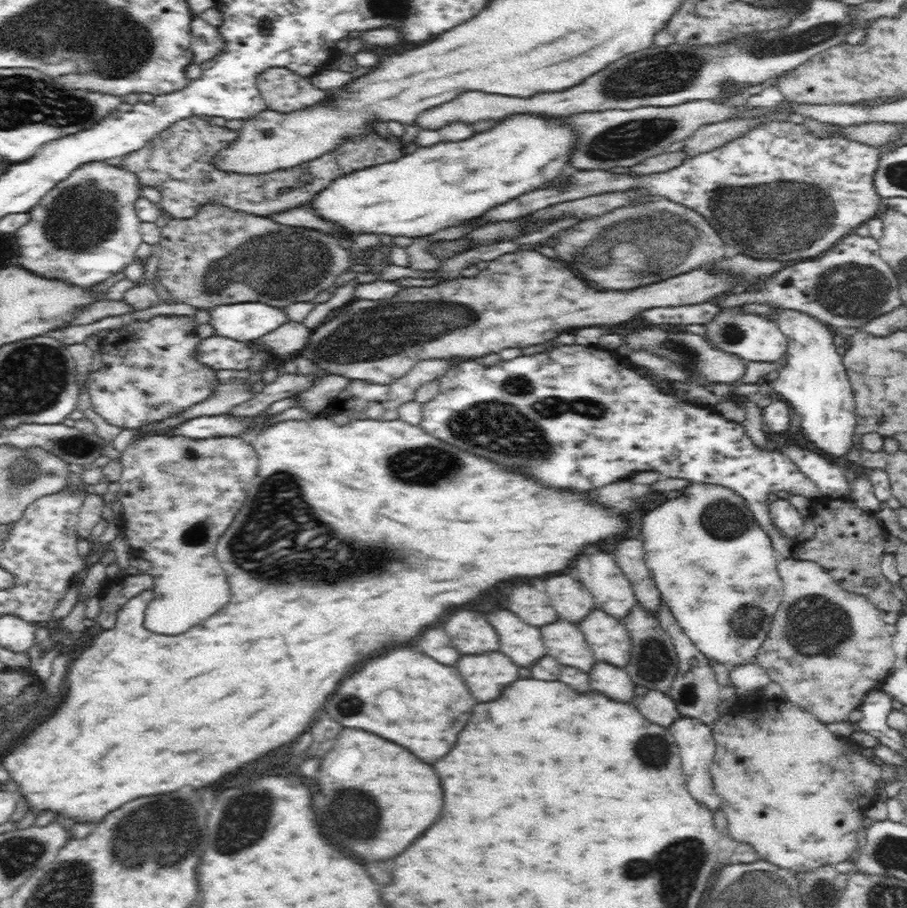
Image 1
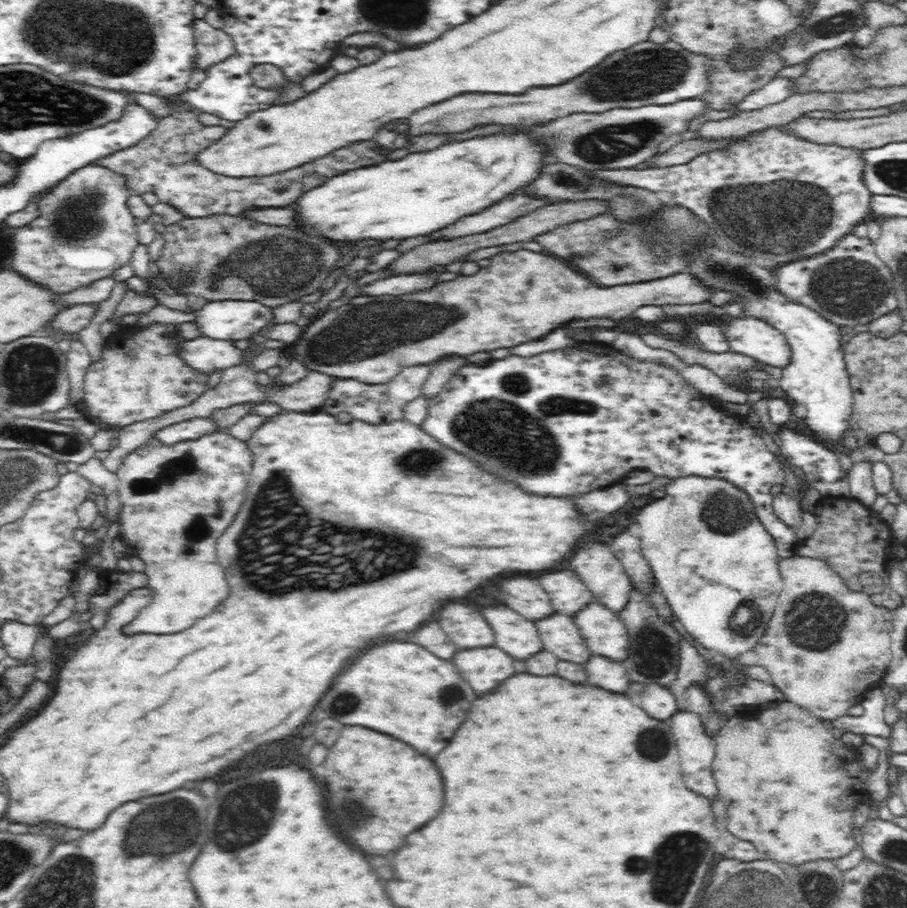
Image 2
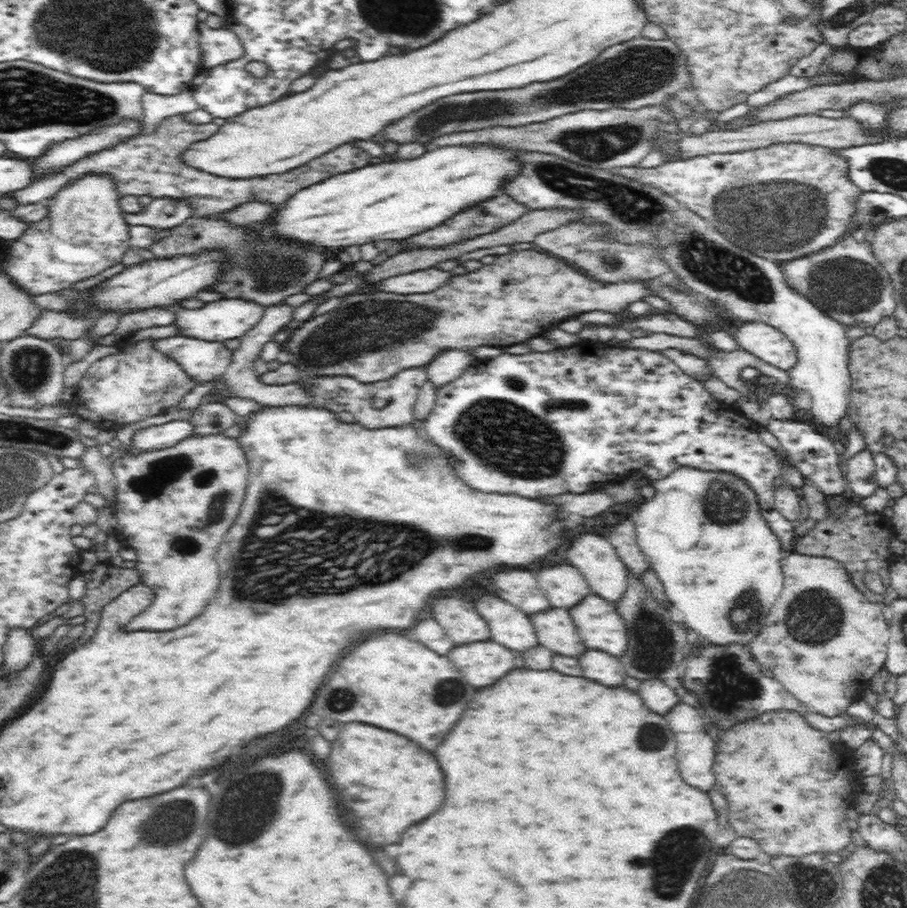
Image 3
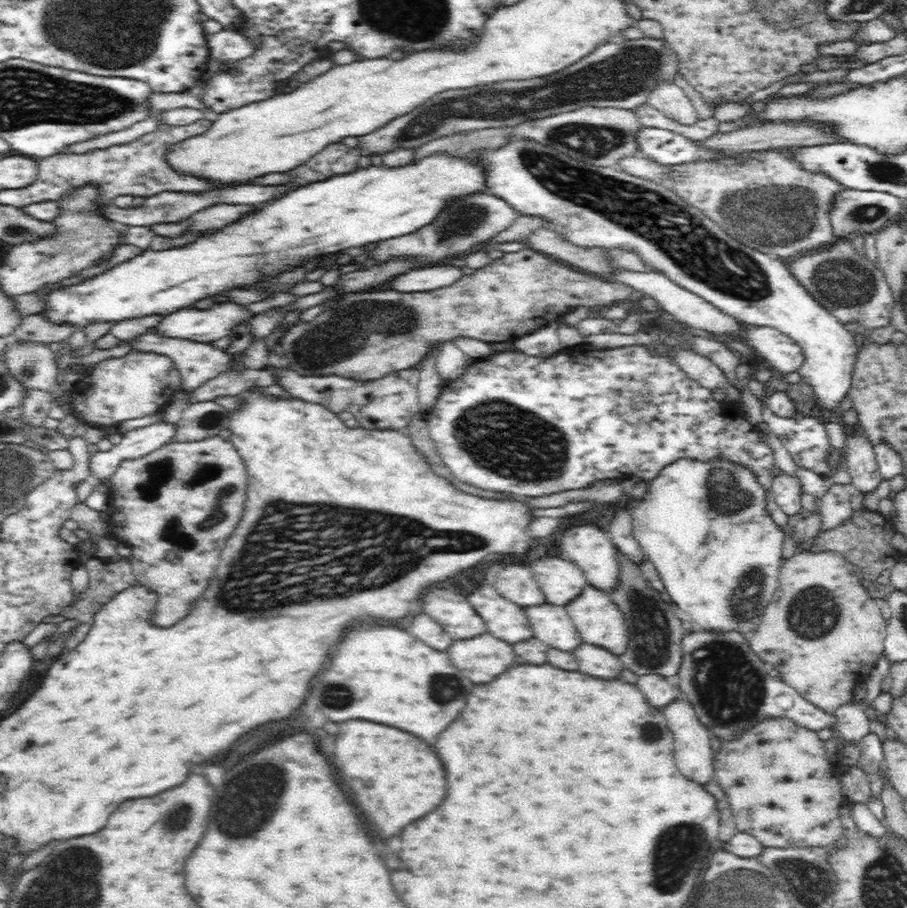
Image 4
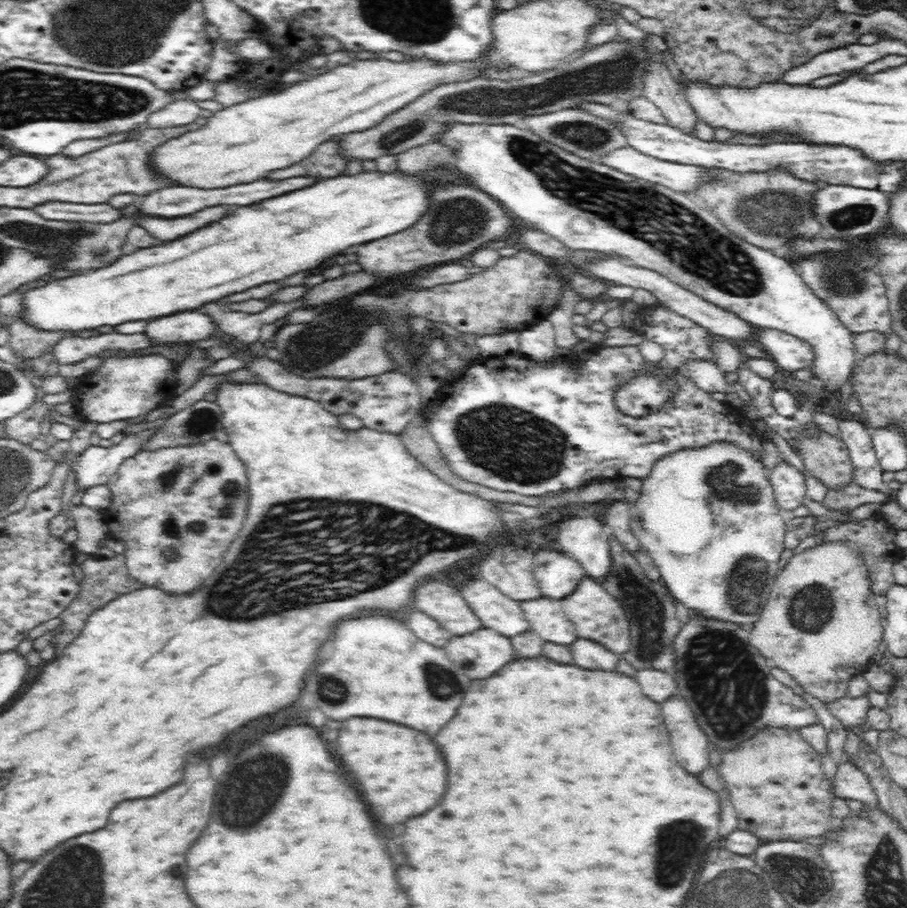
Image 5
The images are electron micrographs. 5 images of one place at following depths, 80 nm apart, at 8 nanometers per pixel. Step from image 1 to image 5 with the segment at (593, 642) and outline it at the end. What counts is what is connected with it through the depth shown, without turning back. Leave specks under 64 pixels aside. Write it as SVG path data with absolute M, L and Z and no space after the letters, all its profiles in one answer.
M585 577L571 596L561 601L561 605L576 627L579 638L597 642L620 656L628 652L631 646L631 625L627 621L626 612L620 603L604 590L601 583Z

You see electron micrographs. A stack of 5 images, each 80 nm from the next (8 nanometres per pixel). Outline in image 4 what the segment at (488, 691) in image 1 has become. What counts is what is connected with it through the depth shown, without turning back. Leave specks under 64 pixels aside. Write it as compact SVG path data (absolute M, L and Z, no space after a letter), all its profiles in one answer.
M490 633L454 641L448 654L452 664L474 684L492 682L518 661L513 645L494 638Z

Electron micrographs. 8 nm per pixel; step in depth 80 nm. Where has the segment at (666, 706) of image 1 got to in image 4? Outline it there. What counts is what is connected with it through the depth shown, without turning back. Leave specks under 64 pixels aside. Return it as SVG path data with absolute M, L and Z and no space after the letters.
M653 674L638 676L635 684L654 709L662 710L664 706L672 704L680 696L678 685L671 685L664 676L654 676Z

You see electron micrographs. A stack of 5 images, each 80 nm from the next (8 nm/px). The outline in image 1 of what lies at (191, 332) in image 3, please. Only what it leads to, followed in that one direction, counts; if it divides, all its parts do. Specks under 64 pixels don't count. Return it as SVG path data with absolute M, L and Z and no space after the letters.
M260 302L220 306L208 312L214 334L240 341L258 340L291 321L286 309Z

